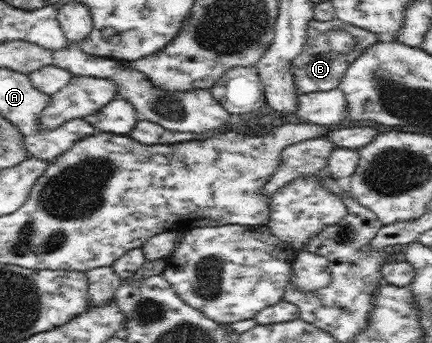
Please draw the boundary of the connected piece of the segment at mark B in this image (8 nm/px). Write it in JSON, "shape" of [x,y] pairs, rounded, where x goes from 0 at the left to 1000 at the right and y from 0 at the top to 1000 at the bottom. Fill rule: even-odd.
{"shape":[[[722,52],[713,70],[711,122],[701,128],[701,149],[674,187],[674,213],[678,213],[678,230],[683,230],[683,257],[688,274],[711,274],[718,268],[757,265],[787,251],[789,233],[799,219],[799,210],[810,198],[810,190],[838,163],[859,134],[873,128],[873,102],[856,87],[803,70],[780,52],[762,58],[757,64],[743,64],[729,52]],[[801,85],[813,99],[813,108],[822,114],[822,140],[808,146],[803,157],[775,157],[766,140],[762,140],[762,122],[757,122],[757,105],[769,87]]]}

